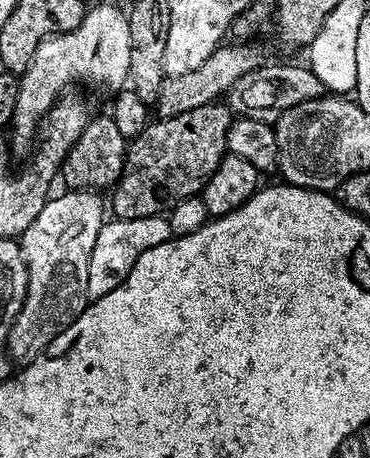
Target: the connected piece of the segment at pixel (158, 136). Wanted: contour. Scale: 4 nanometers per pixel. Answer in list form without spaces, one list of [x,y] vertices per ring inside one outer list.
[[[214,102],[198,106],[195,110],[187,110],[187,114],[179,114],[175,118],[157,118],[146,124],[138,136],[128,141],[125,165],[111,192],[111,212],[114,212],[121,222],[128,222],[131,218],[147,218],[168,213],[181,200],[196,197],[205,188],[209,176],[215,174],[221,159],[227,155],[229,128],[233,125],[234,119],[233,112],[224,103]]]

